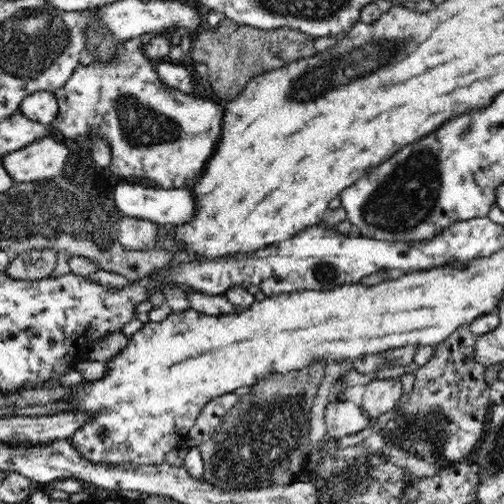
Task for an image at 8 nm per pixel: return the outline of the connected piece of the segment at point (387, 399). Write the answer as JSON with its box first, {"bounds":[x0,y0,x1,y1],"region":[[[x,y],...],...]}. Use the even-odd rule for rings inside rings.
{"bounds":[361,378,402,422],"region":[[[376,378],[365,386],[361,406],[373,422],[384,412],[396,410],[402,396],[398,378]]]}

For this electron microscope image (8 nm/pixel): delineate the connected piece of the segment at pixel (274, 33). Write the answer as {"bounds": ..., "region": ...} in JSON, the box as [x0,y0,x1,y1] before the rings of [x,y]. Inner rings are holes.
{"bounds":[191,17,315,102],"region":[[[221,17],[218,26],[204,28],[192,34],[191,53],[194,62],[207,65],[208,88],[211,98],[227,102],[242,92],[252,77],[263,72],[280,68],[294,60],[314,56],[315,39],[310,35],[294,31],[288,27],[262,30],[251,26],[236,24],[228,17]]]}

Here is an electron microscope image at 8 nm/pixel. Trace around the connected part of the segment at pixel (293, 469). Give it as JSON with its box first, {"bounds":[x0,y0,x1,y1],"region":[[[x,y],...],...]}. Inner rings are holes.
{"bounds":[199,364,324,490],"region":[[[324,364],[300,370],[274,373],[258,381],[220,420],[219,428],[199,446],[204,462],[203,479],[224,490],[258,490],[272,485],[287,485],[304,466],[310,443],[310,409],[324,378]]]}

